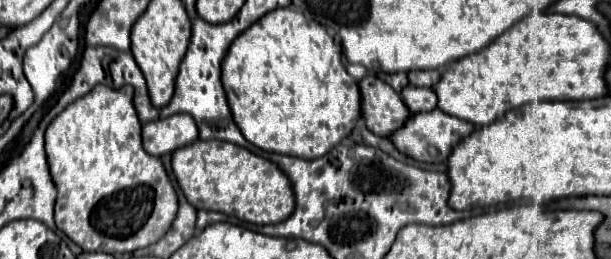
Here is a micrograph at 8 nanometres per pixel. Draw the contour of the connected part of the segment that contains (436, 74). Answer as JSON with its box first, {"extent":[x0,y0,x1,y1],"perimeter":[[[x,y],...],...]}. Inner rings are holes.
{"extent":[409,70,441,88],"perimeter":[[[413,70],[409,72],[409,82],[413,86],[429,86],[433,88],[437,84],[437,80],[441,80],[441,72],[439,70]]]}

